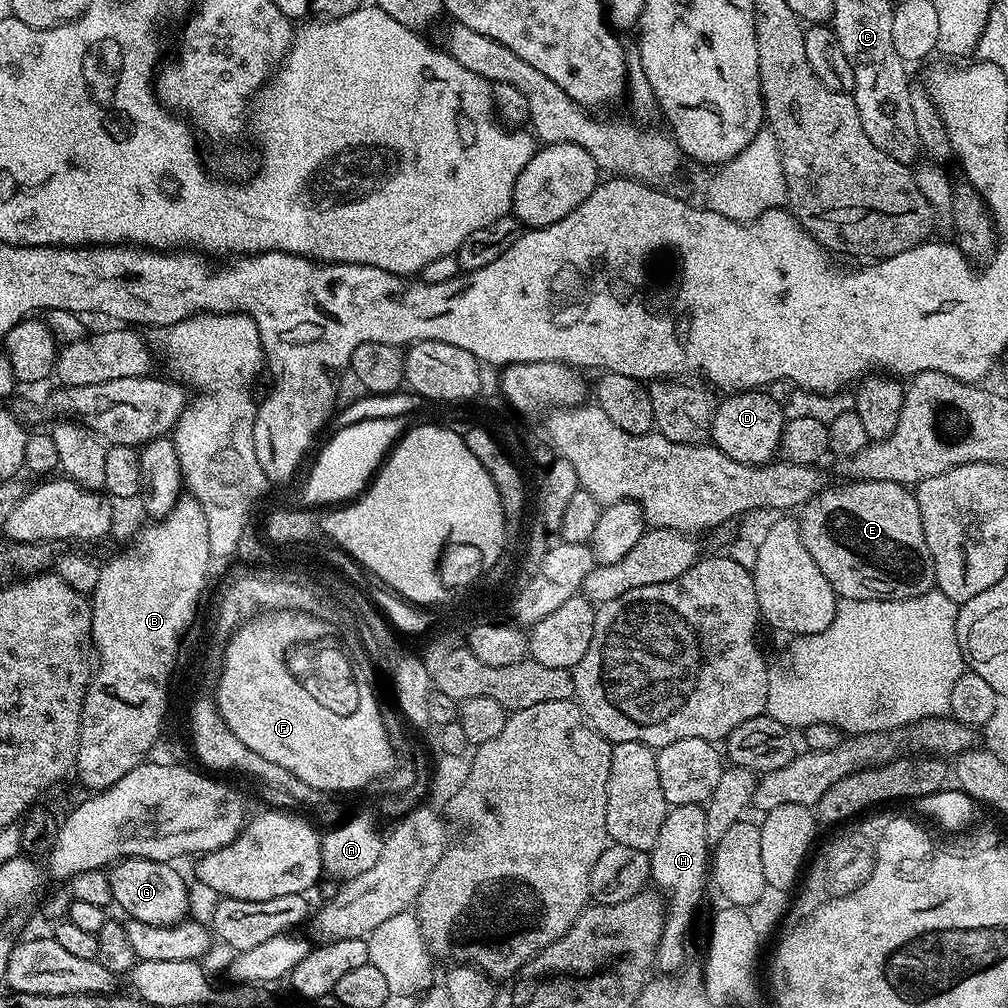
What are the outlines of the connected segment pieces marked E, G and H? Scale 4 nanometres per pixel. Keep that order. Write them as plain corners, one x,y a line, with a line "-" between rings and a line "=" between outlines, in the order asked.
858,480
841,488
825,487
798,512
802,542
815,565
830,582
837,597
846,600
895,600
933,591
936,582
930,546
922,534
922,514
918,514
916,493
898,482
=
150,858
117,860
107,869
115,907
120,907
127,919
150,922
150,926
174,926
189,915
188,884
175,863
=
678,804
669,807
666,822
658,842
651,850
650,877
658,892
664,898
664,929
660,944
656,948
655,967
664,974
676,974
685,967
688,947
692,944
692,915
704,900
704,883
710,880
710,845
706,838
706,814
698,804

